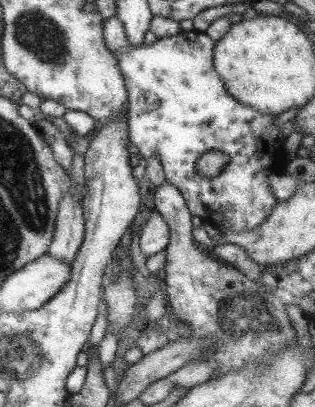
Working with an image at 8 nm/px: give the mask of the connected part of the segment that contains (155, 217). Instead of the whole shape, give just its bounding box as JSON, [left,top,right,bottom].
[138,210,169,259]

